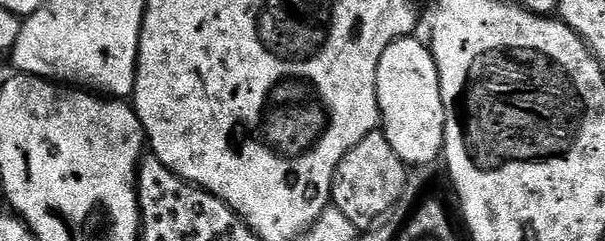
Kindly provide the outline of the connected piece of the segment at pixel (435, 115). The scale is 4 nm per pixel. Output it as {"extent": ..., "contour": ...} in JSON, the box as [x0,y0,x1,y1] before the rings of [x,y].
{"extent":[377,36,445,167],"contour":[[[418,36],[398,37],[389,47],[385,47],[385,55],[377,63],[377,99],[379,100],[379,116],[381,131],[389,139],[393,151],[403,160],[404,165],[414,167],[421,164],[434,165],[440,160],[445,139],[445,103],[441,99],[439,72],[430,48],[418,41]]]}

